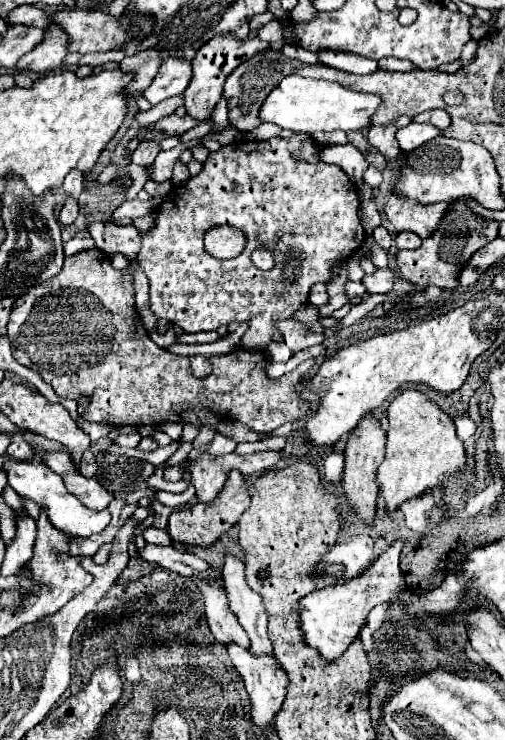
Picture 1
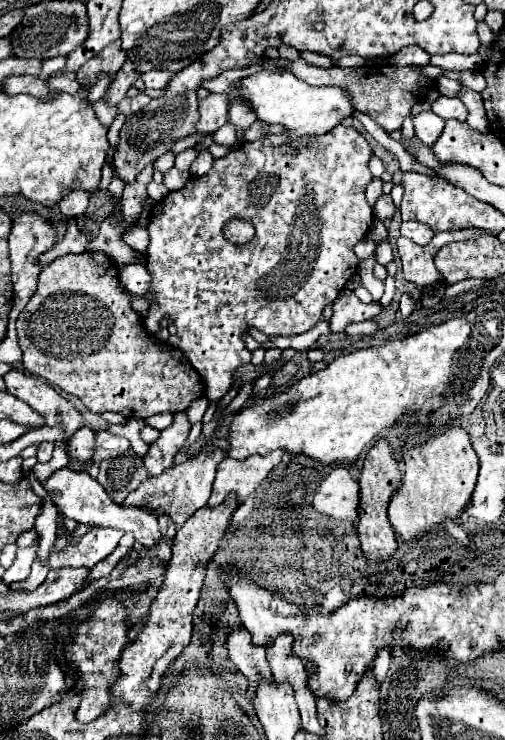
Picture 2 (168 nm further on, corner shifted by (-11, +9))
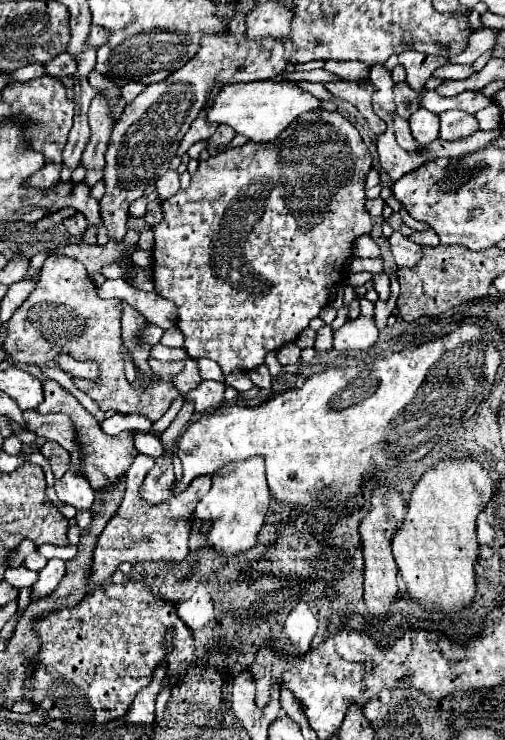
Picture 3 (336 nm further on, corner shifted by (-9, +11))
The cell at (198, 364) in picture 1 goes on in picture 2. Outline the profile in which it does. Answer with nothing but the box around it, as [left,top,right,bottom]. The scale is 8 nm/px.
[144,124,372,402]

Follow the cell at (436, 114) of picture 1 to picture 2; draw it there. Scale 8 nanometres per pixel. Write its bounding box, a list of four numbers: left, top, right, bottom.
[432,96,468,122]

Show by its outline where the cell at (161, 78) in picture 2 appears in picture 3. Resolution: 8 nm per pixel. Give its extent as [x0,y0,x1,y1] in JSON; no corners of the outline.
[122,82,144,104]

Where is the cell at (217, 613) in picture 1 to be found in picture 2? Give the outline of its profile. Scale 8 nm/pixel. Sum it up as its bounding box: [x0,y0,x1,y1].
[228,626,272,702]

